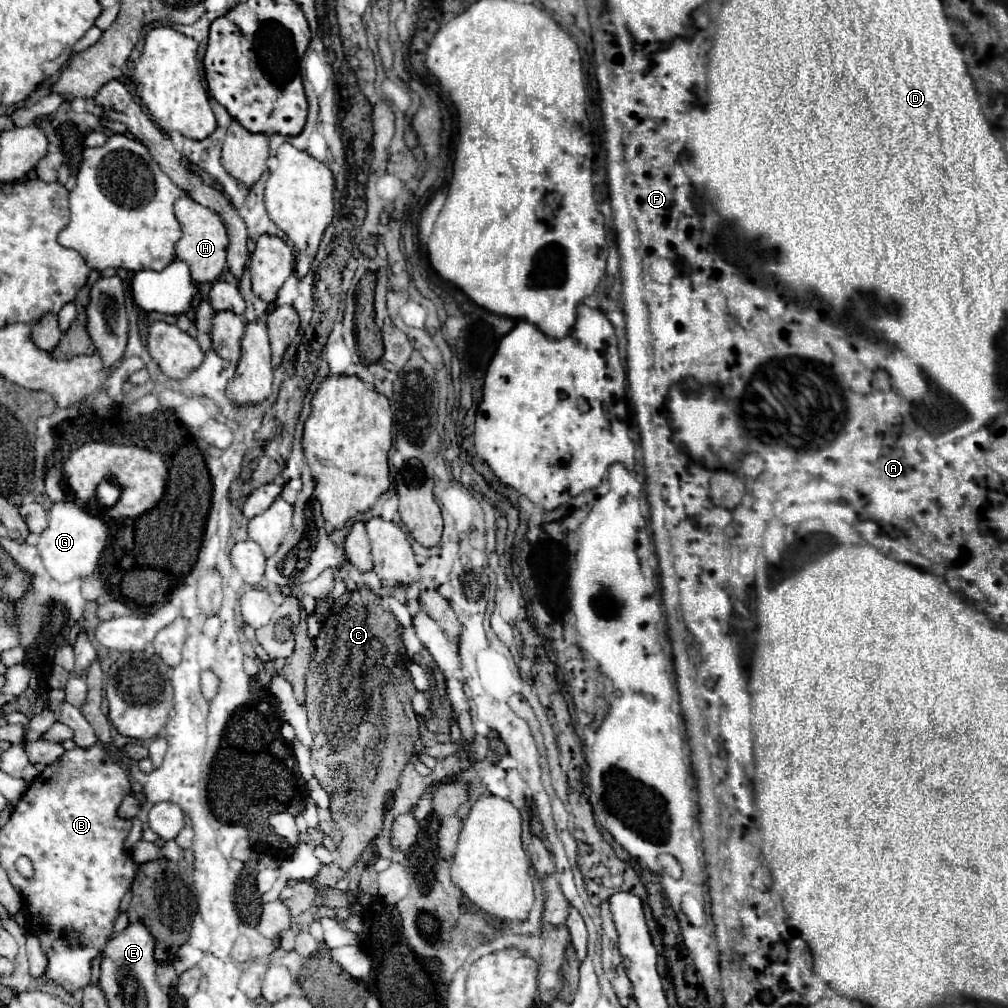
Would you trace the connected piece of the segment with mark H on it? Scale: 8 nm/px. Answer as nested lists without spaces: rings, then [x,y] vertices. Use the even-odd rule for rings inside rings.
[[[180,197],[174,203],[174,211],[176,211],[176,219],[182,227],[182,239],[176,243],[176,257],[190,265],[194,281],[198,281],[198,283],[216,281],[226,265],[226,249],[228,249],[226,225],[222,223],[222,219],[216,211],[210,211],[208,207],[194,203],[194,199],[190,199],[190,197]]]

